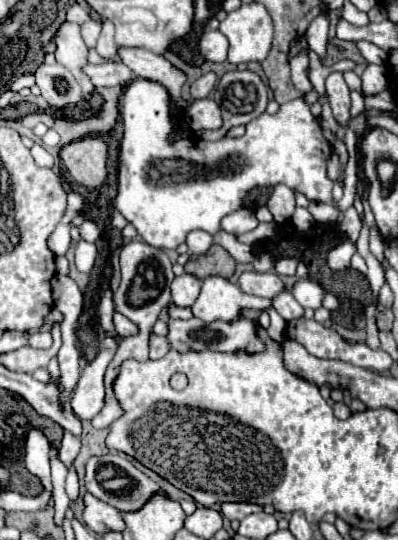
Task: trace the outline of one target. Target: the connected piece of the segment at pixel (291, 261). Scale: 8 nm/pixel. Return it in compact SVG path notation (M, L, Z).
M286 256L286 258L280 258L278 262L276 262L276 272L278 274L288 274L288 276L294 276L294 272L296 272L296 266L298 266L298 258L296 256Z

